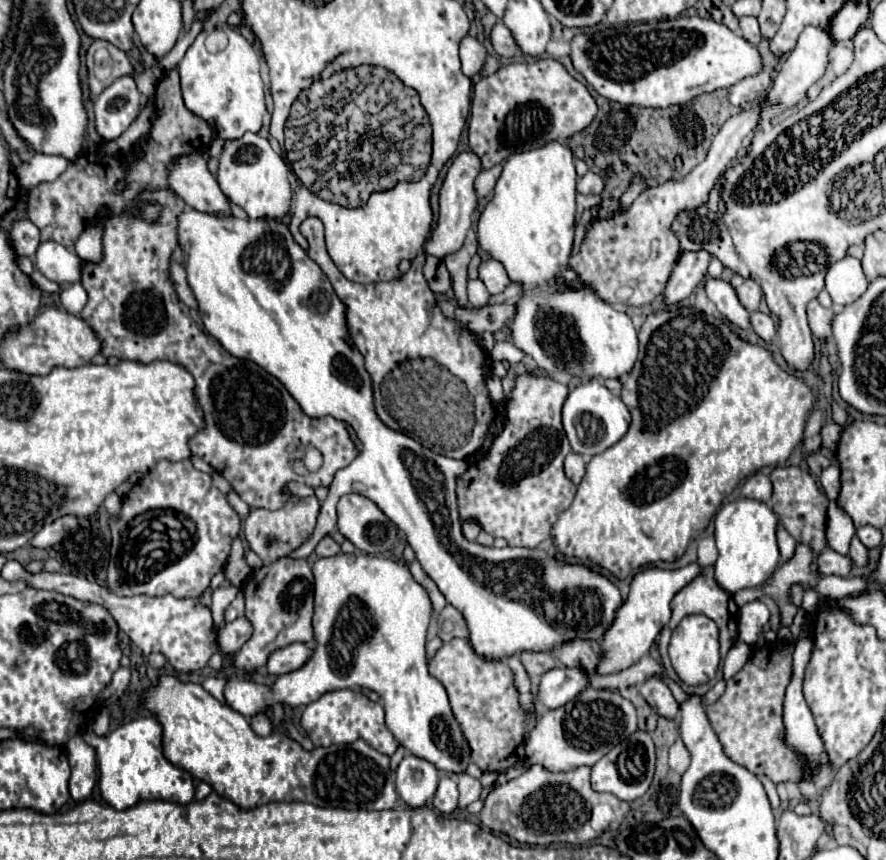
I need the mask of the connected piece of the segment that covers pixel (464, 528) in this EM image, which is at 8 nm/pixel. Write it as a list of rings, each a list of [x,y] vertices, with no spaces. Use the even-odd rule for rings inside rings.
[[[461,520],[461,532],[467,540],[473,542],[477,538],[477,534],[481,532],[481,526],[475,520]]]

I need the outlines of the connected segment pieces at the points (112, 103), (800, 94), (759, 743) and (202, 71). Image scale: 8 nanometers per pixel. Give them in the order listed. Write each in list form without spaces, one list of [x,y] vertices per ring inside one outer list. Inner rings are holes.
[[[121,76],[95,100],[95,128],[103,140],[115,140],[135,120],[141,108],[141,92],[133,76]]]
[[[829,22],[829,28],[817,28],[817,26],[805,28],[797,40],[797,46],[793,48],[793,52],[789,52],[779,74],[773,78],[773,84],[765,96],[765,106],[761,108],[759,118],[771,120],[771,118],[783,114],[785,110],[797,106],[805,98],[811,84],[815,84],[823,76],[823,72],[829,64],[829,52],[833,46],[835,46],[835,38],[831,34],[831,22]]]
[[[763,646],[755,650],[749,662],[727,680],[727,690],[723,696],[705,708],[711,728],[719,736],[723,744],[723,752],[737,764],[745,766],[749,772],[761,776],[769,776],[777,782],[799,782],[803,778],[805,758],[785,744],[785,728],[783,728],[783,696],[791,678],[791,654],[793,646],[783,646],[781,650],[775,646]]]
[[[227,28],[227,48],[223,52],[209,54],[203,44],[205,36],[207,32],[201,32],[179,62],[181,90],[187,110],[203,118],[225,142],[237,140],[245,132],[259,132],[263,126],[263,116],[267,114],[267,106],[259,58],[253,46],[245,40],[245,36],[239,30]]]

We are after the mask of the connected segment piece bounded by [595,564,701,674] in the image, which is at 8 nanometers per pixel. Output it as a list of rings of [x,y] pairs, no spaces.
[[[689,564],[677,570],[663,570],[663,568],[647,568],[643,572],[637,572],[629,584],[629,594],[623,600],[621,608],[617,610],[617,616],[613,618],[613,624],[605,630],[603,642],[601,642],[601,658],[595,666],[597,674],[615,674],[621,672],[635,662],[639,662],[655,642],[659,630],[669,622],[669,602],[671,598],[687,586],[695,576],[701,574],[701,566]]]

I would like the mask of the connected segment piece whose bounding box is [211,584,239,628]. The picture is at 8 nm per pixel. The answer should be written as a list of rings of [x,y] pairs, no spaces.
[[[227,584],[227,586],[219,586],[215,592],[213,592],[213,604],[211,604],[211,612],[213,612],[213,622],[217,628],[223,628],[225,626],[225,618],[223,618],[223,612],[225,608],[231,604],[231,600],[237,596],[239,588],[233,586],[233,584]]]

